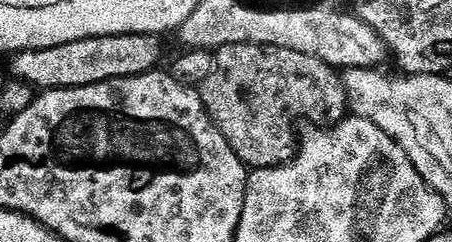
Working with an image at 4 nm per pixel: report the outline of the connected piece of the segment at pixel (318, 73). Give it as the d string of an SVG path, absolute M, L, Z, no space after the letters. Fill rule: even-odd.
M228 45L219 50L216 67L220 93L224 96L224 113L228 116L233 131L236 132L235 140L238 142L240 158L249 167L269 169L272 165L282 165L292 160L298 152L296 128L299 127L303 117L320 121L328 113L327 120L335 123L344 120L350 109L345 78L339 77L341 74L322 59L304 54L302 51L274 45Z

